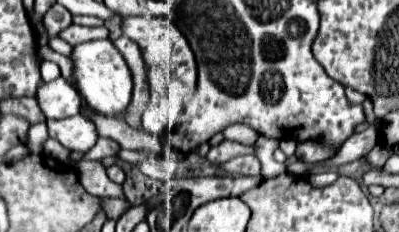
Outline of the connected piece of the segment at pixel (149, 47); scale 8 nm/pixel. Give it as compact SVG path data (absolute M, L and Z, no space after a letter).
M141 16L123 18L121 28L123 28L125 36L129 36L133 42L139 44L139 48L143 52L143 60L145 60L147 70L149 70L149 82L151 84L159 82L159 78L167 80L167 72L173 70L175 76L183 84L193 84L193 92L195 92L195 86L197 86L195 56L193 56L193 51L187 40L183 38L183 34L179 34L179 30L167 18L141 18Z

